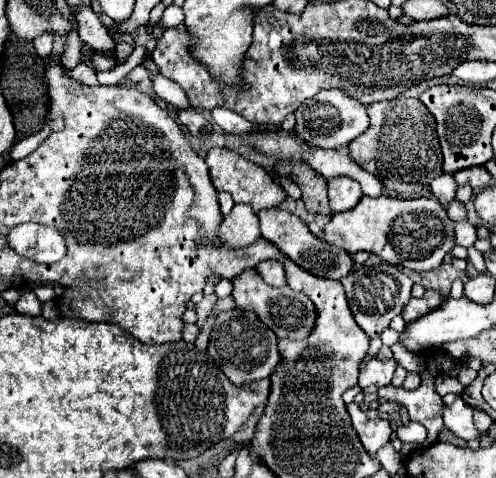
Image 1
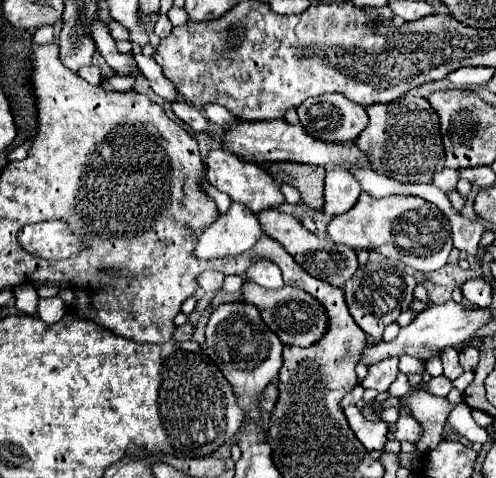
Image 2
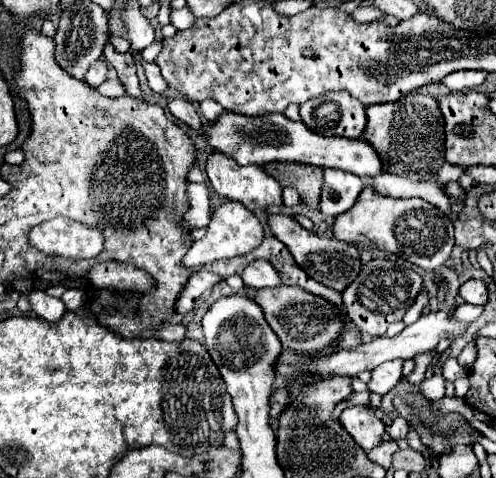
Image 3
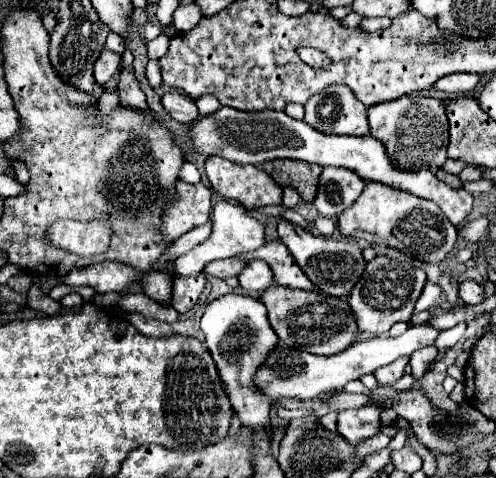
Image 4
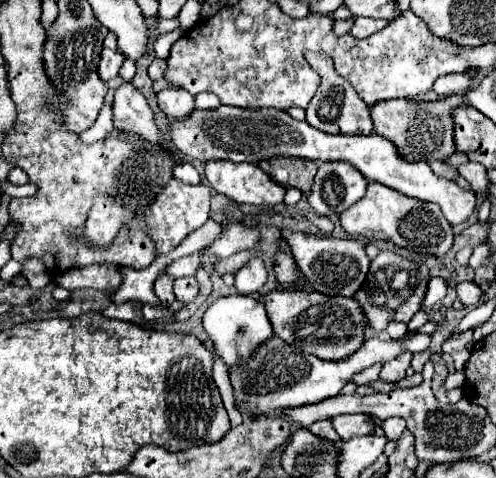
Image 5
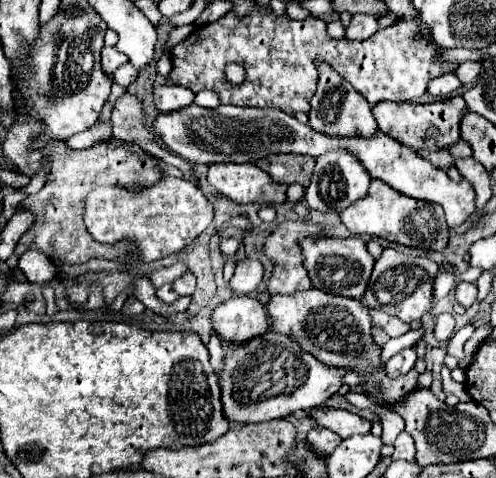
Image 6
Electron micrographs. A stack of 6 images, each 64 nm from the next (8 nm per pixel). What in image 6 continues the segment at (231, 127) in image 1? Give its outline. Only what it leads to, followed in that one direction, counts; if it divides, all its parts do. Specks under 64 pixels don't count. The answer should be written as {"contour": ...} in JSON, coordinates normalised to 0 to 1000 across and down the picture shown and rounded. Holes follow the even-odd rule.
{"contour":[[[403,188],[395,197],[391,213],[399,222],[411,222],[411,226],[435,226],[435,222],[444,222],[444,205],[435,201],[435,192],[419,192],[419,188]]]}

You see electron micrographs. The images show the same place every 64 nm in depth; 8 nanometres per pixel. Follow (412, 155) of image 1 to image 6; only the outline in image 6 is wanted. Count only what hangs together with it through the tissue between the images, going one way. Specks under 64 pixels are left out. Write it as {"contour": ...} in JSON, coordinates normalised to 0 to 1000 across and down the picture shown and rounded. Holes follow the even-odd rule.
{"contour":[[[915,201],[903,209],[883,209],[871,218],[823,218],[823,213],[762,213],[754,226],[754,247],[762,255],[762,272],[806,293],[831,314],[883,314],[907,310],[927,289],[927,255],[944,234],[931,201]]]}

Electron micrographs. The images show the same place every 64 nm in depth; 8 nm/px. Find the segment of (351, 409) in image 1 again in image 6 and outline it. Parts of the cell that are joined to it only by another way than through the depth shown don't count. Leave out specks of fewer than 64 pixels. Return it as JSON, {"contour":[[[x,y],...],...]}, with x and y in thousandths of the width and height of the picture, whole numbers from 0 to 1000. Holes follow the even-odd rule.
{"contour":[[[633,854],[625,858],[629,879],[677,904],[685,916],[706,916],[714,908],[742,908],[746,904],[746,883],[726,874],[722,866],[710,866],[702,858],[677,858],[677,854]]]}

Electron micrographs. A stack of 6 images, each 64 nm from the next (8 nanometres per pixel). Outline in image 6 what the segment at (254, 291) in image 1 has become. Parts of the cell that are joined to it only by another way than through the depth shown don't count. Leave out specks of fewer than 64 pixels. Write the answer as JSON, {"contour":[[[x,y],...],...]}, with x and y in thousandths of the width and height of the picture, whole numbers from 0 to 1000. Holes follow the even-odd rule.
{"contour":[[[649,607],[597,611],[597,619],[548,619],[540,636],[540,657],[552,695],[577,699],[597,711],[617,736],[637,745],[657,766],[702,770],[726,782],[726,808],[734,824],[754,833],[762,845],[794,849],[819,837],[835,816],[843,816],[843,778],[831,774],[815,787],[786,791],[770,766],[766,724],[750,707],[750,678],[742,644],[726,628],[706,628],[694,619],[653,615]]]}

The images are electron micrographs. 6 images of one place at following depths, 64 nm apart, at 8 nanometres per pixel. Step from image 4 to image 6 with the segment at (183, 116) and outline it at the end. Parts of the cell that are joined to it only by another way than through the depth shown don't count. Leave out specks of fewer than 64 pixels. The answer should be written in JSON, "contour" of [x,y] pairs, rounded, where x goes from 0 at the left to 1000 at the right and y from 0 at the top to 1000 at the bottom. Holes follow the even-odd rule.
{"contour":[[[327,176],[310,180],[310,218],[319,230],[363,230],[367,222],[387,218],[391,192],[379,184],[363,184],[355,176]]]}

